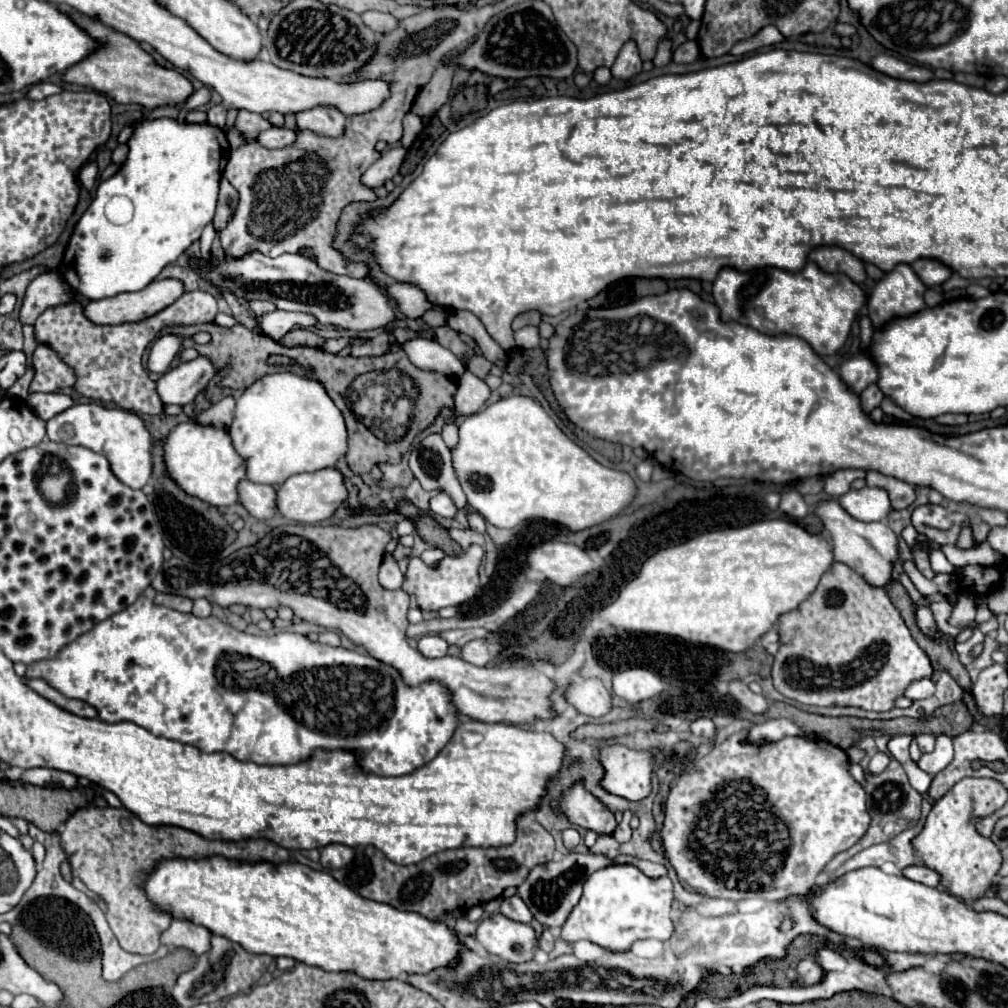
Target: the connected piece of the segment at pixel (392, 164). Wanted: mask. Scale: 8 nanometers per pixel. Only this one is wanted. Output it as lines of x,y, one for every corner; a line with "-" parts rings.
394,147
386,153
382,153
382,157
368,167
368,171
360,177
362,185
368,187
368,189
378,189
378,187
384,187
386,181
394,179
394,175
398,173
402,161
404,161
404,155
406,155
406,149
404,147

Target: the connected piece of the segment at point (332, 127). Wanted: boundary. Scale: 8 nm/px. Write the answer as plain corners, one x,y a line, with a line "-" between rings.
316,107
310,111
298,113
296,121
300,129
314,131
316,135
322,135
322,137
336,139
346,131
346,117
338,109
330,109
330,107

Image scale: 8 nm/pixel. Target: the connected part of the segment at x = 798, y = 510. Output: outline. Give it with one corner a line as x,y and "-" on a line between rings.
790,489
790,491
782,493
780,509
782,509
786,515
794,517
794,519
802,519
802,517
806,515
806,511
808,511
808,505
806,505
804,497
802,497
798,491

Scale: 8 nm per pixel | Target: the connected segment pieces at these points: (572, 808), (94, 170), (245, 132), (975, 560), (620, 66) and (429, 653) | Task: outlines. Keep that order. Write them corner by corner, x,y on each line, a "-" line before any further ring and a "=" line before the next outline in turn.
582,785
572,787
566,791
566,795
554,803
576,827
586,827
596,831
598,835
612,835
616,829
614,815
600,805
588,791
584,791
=
88,163
88,165
80,171
80,175
78,175
78,179
82,181
82,185
88,187
88,189
94,189
96,177
98,177
98,167
96,167
96,163
=
240,111
236,117
236,131
248,141
254,143
258,139
258,135
266,129
270,129
272,125
262,117
262,115
254,115
250,111
=
988,543
974,545
974,547
968,549
968,551
960,551
960,549
954,547
954,545
946,545
946,547
942,547
942,551
944,551
946,557
948,557
954,565
958,565
958,567
964,567
964,565
982,565
982,567
1004,565
1002,553
998,553
996,549
992,549
=
634,41
624,43
624,47
620,49
618,59
616,59
616,63
612,65
610,71
620,81
628,81
628,79
632,79
634,75
638,75
642,71
642,59
638,55
638,49
636,49
=
424,635
418,641
418,651
422,651
426,657
444,657
448,655
448,647
450,645
440,635

